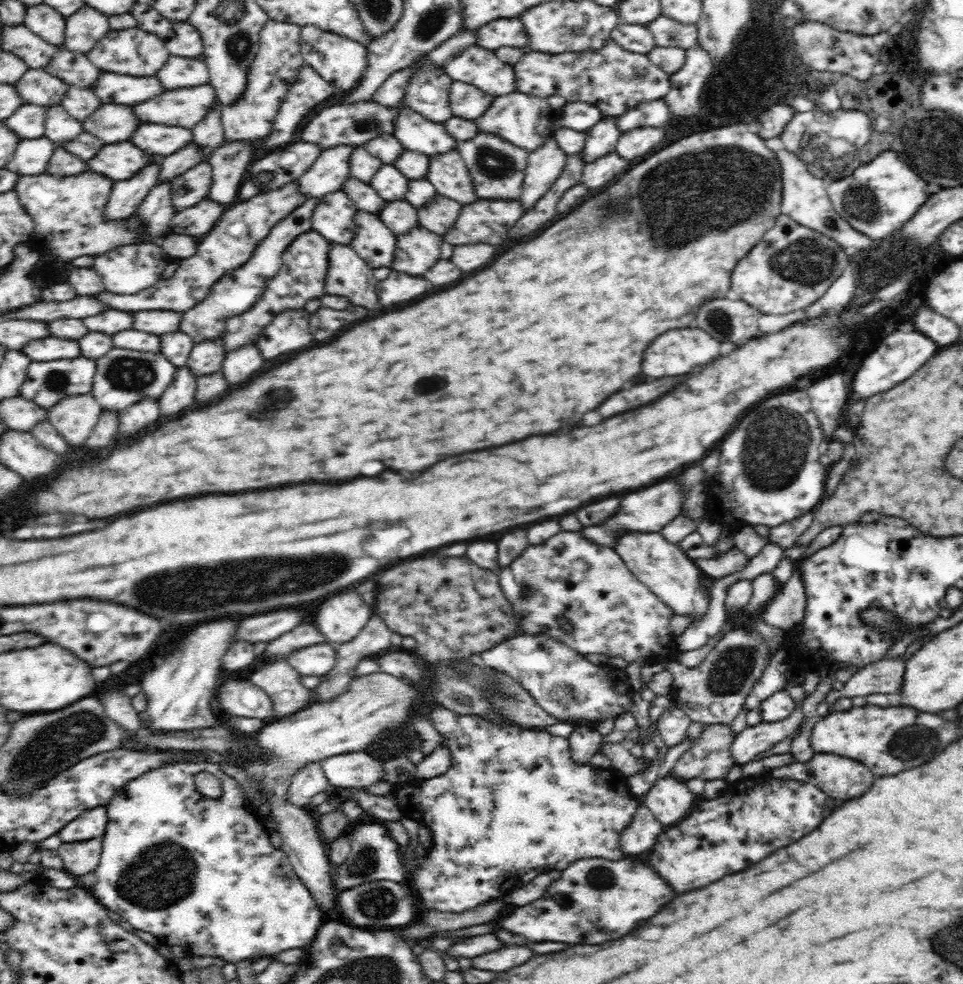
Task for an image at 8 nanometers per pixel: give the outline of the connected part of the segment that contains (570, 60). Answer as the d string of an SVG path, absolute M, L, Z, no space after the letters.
M611 38L600 50L540 54L525 49L520 62L514 66L516 90L546 98L560 95L568 103L586 102L599 108L605 117L626 114L637 104L664 99L671 89L670 75L652 64L645 54L624 50Z

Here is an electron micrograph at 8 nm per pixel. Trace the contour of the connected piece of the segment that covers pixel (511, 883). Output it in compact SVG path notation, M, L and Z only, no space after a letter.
M430 704L427 711L430 722L445 738L442 745L448 745L448 749L452 751L452 766L440 777L424 781L414 779L396 784L391 790L392 797L396 799L396 805L402 816L412 818L420 825L428 827L432 832L432 846L429 853L422 860L421 867L411 875L409 880L414 889L415 898L425 910L462 914L466 910L474 910L474 907L480 906L480 904L486 904L486 902L510 894L519 885L522 876L530 870L537 870L540 873L546 872L546 868L566 870L566 866L570 866L572 862L576 862L580 858L604 858L604 860L620 860L622 858L620 834L628 828L628 824L632 822L640 805L639 800L628 791L627 777L624 773L613 766L608 769L590 769L583 764L574 762L568 739L552 736L545 730L528 729L512 724L497 724L478 716L460 715L437 704Z

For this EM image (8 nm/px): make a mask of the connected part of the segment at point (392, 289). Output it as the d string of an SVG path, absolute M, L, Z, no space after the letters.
M392 272L386 280L378 282L376 290L380 302L384 306L392 306L398 302L410 302L422 298L432 290L432 284L424 278L416 278L404 272Z

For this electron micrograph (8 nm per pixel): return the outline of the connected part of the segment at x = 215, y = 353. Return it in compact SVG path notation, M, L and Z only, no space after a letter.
M218 337L196 344L186 364L196 376L204 376L204 374L220 371L225 356L224 341L222 337Z

